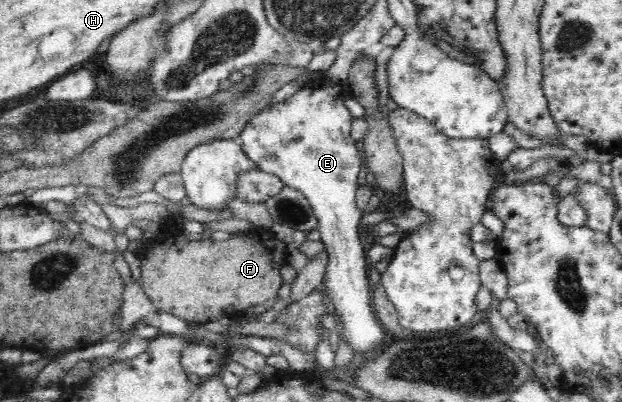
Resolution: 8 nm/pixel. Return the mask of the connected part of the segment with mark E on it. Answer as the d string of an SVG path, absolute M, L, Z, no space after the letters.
M324 77L320 88L299 89L282 103L262 109L261 113L248 121L248 125L244 127L238 140L248 157L256 162L258 169L280 177L284 185L300 191L312 206L318 218L321 240L328 250L329 257L322 287L325 287L325 295L332 304L332 314L339 321L341 341L345 341L345 344L356 355L366 355L370 351L378 351L378 349L387 347L388 332L378 321L373 309L371 295L373 284L369 279L364 249L360 242L360 231L358 231L364 213L357 205L358 173L360 173L362 163L355 146L357 141L350 136L350 125L354 117L344 103L351 96L352 90L347 81L338 84Z

